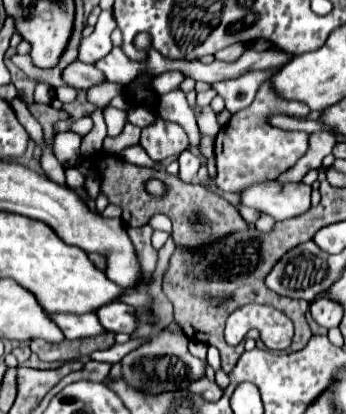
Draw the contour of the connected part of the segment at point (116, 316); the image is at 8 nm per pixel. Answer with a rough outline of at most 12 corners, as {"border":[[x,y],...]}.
{"border":[[112,302],[100,308],[100,324],[108,332],[132,336],[138,328],[138,312]]}

